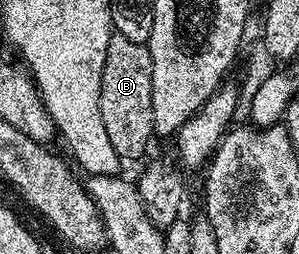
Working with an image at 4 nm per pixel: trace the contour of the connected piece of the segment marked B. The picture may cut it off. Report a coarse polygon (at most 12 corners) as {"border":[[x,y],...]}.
{"border":[[113,34],[102,125],[121,160],[154,139],[152,58]]}

